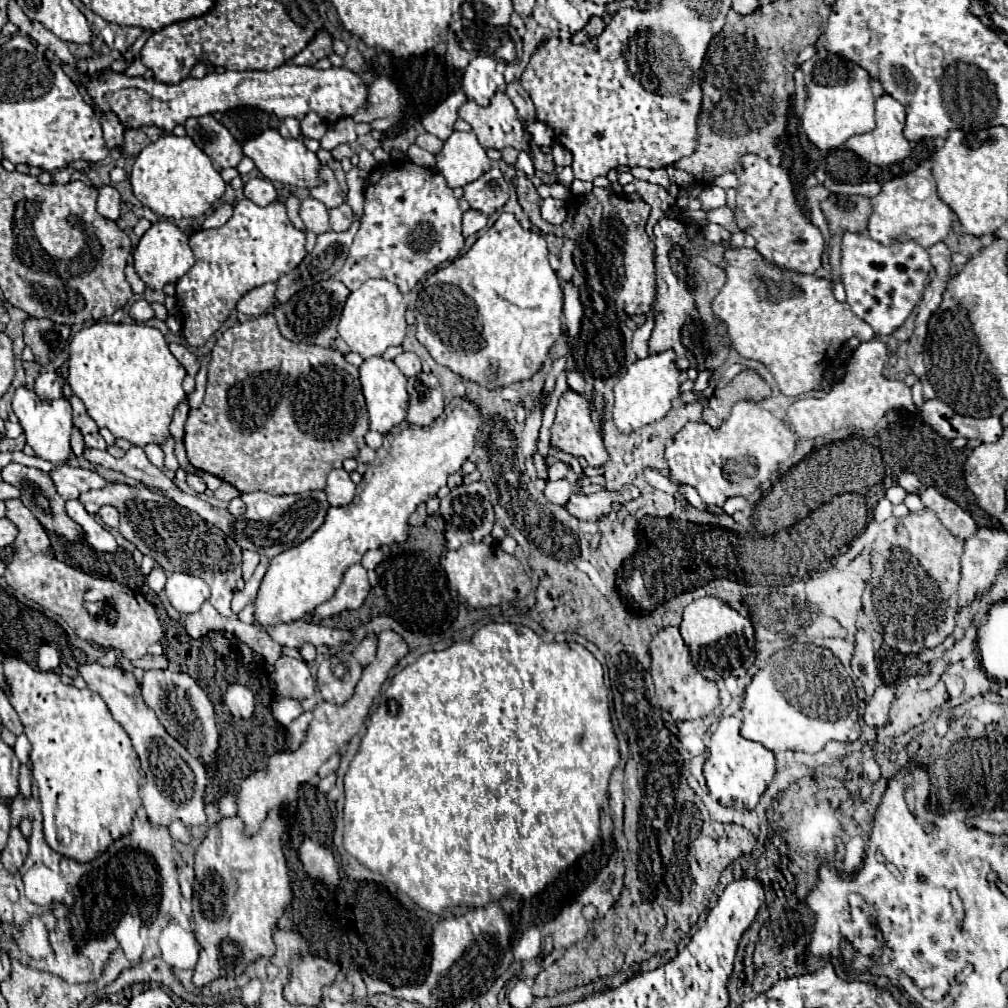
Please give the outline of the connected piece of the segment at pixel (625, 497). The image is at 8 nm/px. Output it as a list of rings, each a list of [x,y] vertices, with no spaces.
[[[624,486],[620,492],[594,492],[594,494],[578,494],[574,492],[568,502],[564,504],[566,512],[582,518],[582,520],[598,520],[600,516],[606,516],[608,512],[614,510],[614,504],[618,502],[628,502],[634,500],[638,496],[638,488],[636,486]]]

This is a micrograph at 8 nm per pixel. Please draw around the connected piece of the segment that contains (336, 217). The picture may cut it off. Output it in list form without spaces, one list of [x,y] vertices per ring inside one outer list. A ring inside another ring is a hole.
[[[346,202],[342,206],[336,206],[330,210],[330,224],[332,224],[334,232],[348,230],[352,226],[352,220],[354,220],[354,212]]]

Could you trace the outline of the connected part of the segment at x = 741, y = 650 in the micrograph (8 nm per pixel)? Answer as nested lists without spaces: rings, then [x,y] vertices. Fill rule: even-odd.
[[[698,598],[684,608],[680,634],[690,650],[690,660],[694,668],[708,680],[720,680],[746,666],[754,664],[756,652],[752,648],[752,626],[748,618],[742,618],[736,610],[720,602],[718,598]]]

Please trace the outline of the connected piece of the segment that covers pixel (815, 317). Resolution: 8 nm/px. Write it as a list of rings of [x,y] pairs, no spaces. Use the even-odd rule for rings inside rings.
[[[726,248],[726,262],[728,262],[726,266],[728,278],[720,294],[714,298],[712,310],[718,318],[722,318],[728,324],[730,340],[736,346],[738,354],[742,358],[752,358],[762,362],[776,378],[782,394],[794,398],[818,388],[824,368],[848,338],[858,336],[860,342],[874,338],[874,330],[866,322],[862,322],[850,310],[848,304],[842,304],[834,298],[830,280],[782,270],[766,262],[756,250],[748,250],[748,248],[740,248],[740,250]]]

